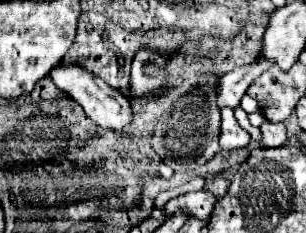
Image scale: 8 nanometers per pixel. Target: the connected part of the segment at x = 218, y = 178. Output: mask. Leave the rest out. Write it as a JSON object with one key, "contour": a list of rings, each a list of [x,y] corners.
{"contour":[[[223,172],[215,174],[215,180],[213,180],[211,184],[205,184],[205,186],[203,186],[203,190],[215,194],[217,198],[223,198],[225,192],[227,192],[227,188],[229,188],[229,180],[223,176]]]}

